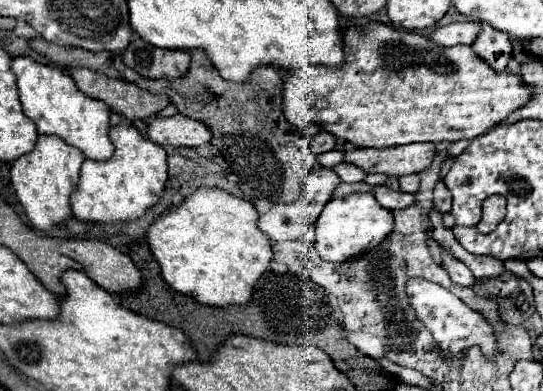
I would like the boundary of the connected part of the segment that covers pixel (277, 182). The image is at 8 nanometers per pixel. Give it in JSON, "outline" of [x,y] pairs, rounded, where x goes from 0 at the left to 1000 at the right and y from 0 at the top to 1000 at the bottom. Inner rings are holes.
{"outline":[[[63,97],[59,123],[103,164],[114,164],[125,174],[151,169],[151,174],[180,179],[206,199],[239,205],[276,235],[309,240],[331,292],[339,292],[346,302],[372,307],[376,317],[387,322],[387,332],[394,343],[390,373],[405,384],[409,404],[420,414],[427,445],[438,450],[438,476],[457,512],[490,506],[501,522],[505,517],[538,522],[552,506],[560,455],[567,450],[571,435],[512,435],[523,414],[523,409],[516,409],[516,404],[523,404],[516,389],[523,384],[523,373],[538,368],[549,327],[530,317],[530,307],[519,292],[516,184],[508,174],[486,164],[486,169],[468,174],[453,210],[424,210],[401,189],[398,169],[387,159],[379,128],[361,123],[361,128],[354,128],[350,179],[335,199],[276,205],[276,199],[265,199],[254,184],[239,179],[236,169],[228,169],[221,138],[206,138],[195,128],[166,133],[155,123],[133,123],[133,118],[122,123],[122,118],[103,118],[81,97]],[[530,440],[538,440],[538,450],[523,450]]]}

